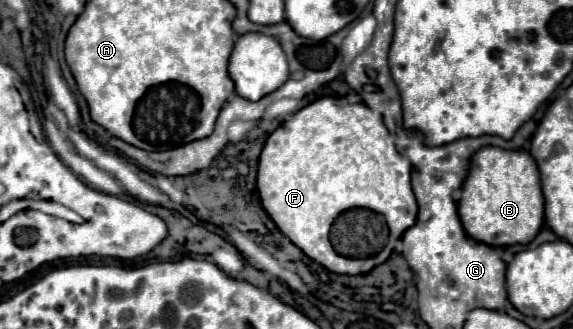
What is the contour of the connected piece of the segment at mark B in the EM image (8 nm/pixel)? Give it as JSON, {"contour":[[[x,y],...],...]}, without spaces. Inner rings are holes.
{"contour":[[[483,147],[471,157],[471,169],[461,187],[461,201],[457,205],[465,233],[485,245],[525,245],[535,239],[544,223],[544,197],[539,183],[539,169],[535,159],[527,151],[507,151],[501,147]]]}

